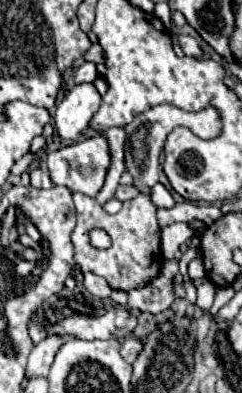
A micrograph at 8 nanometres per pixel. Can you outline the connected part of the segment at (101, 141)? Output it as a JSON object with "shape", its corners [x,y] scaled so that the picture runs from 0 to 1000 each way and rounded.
{"shape":[[[421,344],[372,349],[372,354],[331,359],[331,364],[298,364],[298,369],[240,379],[240,384],[215,384],[198,394],[198,430],[207,430],[207,450],[215,450],[223,471],[264,471],[289,486],[331,486],[364,501],[388,501],[413,486],[413,476],[430,471],[446,425],[455,425],[446,359]]]}

